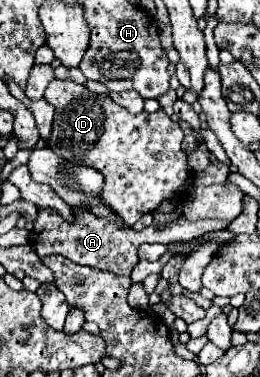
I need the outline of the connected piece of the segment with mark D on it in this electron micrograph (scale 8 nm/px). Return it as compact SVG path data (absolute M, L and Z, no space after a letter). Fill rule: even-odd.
M53 79L45 89L45 101L55 107L49 147L71 163L99 169L105 175L105 203L121 215L129 227L133 227L143 213L155 211L161 201L175 199L183 193L183 187L191 179L187 157L181 149L183 131L163 109L157 113L143 111L133 115L113 103L111 97L91 93L83 85L59 79Z

